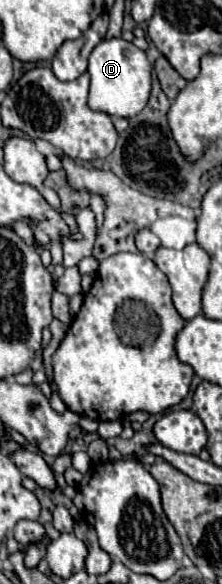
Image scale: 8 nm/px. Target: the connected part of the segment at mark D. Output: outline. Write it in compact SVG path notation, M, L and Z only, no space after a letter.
M103 39L89 55L87 73L91 77L89 107L107 115L117 115L131 119L147 105L151 93L151 63L145 51L137 49L133 43L119 39Z

